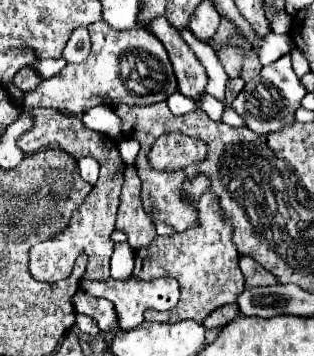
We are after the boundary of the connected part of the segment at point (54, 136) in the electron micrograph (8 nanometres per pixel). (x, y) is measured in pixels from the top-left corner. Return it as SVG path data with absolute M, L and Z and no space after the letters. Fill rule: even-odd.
M21 108L23 112L31 112L35 116L35 124L29 132L25 132L19 138L19 148L23 152L37 152L43 146L49 146L51 142L57 144L61 150L69 152L77 160L83 156L91 156L101 166L101 186L93 186L85 202L73 212L69 220L69 228L55 234L51 240L39 242L29 250L29 274L39 282L59 282L67 278L73 270L75 258L85 252L89 256L89 266L83 276L83 280L107 280L109 278L109 258L113 254L113 240L111 234L115 230L117 220L117 208L121 202L121 186L123 186L123 172L125 164L119 156L117 142L109 136L89 130L83 126L81 118L65 112L57 112L51 108Z

